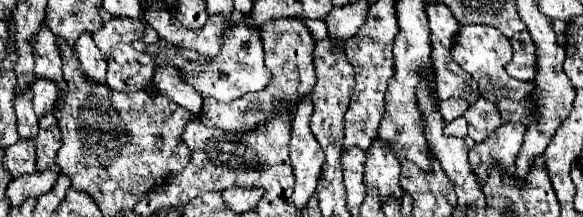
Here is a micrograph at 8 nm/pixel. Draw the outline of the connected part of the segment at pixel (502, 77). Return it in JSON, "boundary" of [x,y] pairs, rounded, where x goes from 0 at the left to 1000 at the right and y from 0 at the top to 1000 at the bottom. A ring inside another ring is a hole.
{"boundary":[[[799,115],[789,134],[782,161],[782,198],[775,217],[775,263],[782,290],[806,336],[810,364],[820,373],[823,438],[837,465],[844,465],[861,548],[875,567],[916,567],[916,539],[923,521],[919,484],[913,475],[913,429],[916,429],[916,382],[909,373],[889,373],[868,336],[868,300],[878,272],[878,207],[875,180],[864,171],[854,134],[847,124],[827,124],[827,115]]]}

